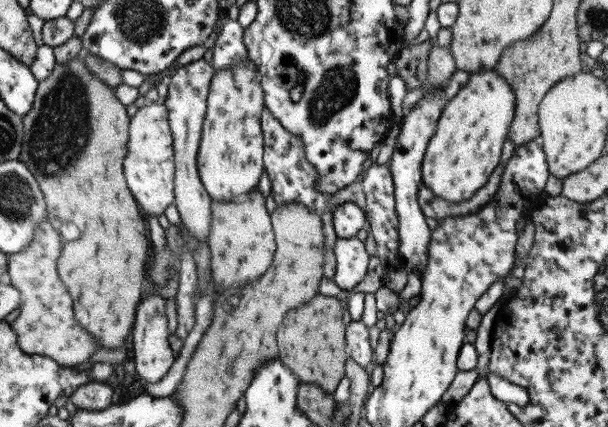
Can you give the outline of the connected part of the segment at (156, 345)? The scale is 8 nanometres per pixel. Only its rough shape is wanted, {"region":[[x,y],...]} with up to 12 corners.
{"region":[[141,300],[131,332],[140,378],[159,382],[176,358],[167,300]]}

